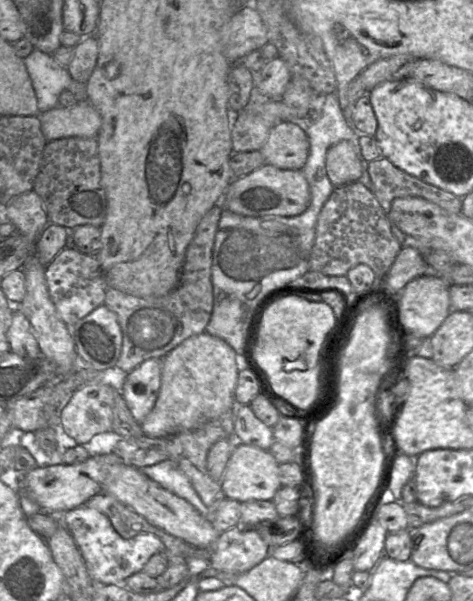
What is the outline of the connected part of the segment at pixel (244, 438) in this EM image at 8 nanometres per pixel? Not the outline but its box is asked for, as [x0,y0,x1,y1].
[233,405,274,451]

